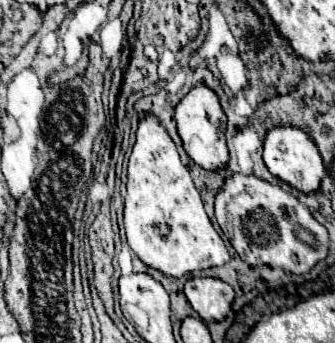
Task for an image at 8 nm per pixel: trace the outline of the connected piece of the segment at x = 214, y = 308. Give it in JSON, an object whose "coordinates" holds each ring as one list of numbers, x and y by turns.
{"coordinates":[[192,277,184,285,184,295,192,309,210,323,226,317,234,299,234,289,216,277]]}

